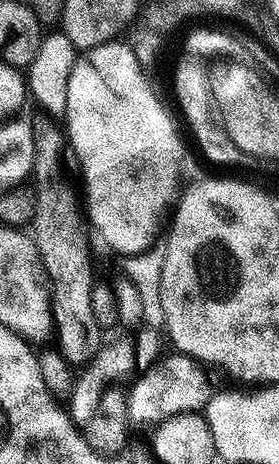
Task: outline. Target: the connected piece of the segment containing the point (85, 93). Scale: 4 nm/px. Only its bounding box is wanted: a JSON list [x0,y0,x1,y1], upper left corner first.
[63,43,181,258]

